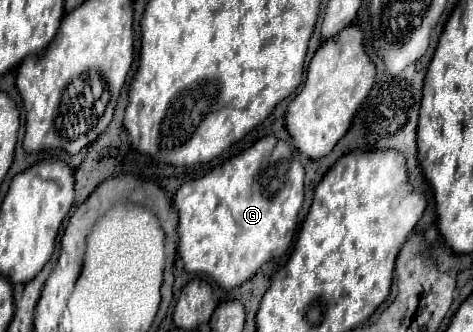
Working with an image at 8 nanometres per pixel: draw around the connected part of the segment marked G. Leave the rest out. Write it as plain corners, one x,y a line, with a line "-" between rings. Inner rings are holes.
272,135
262,137
250,149
236,155
224,167
214,169
200,179
186,181
174,197
174,207
180,217
178,255
184,261
186,271
206,273
222,289
234,289
242,285
266,261
280,257
282,253
288,251
296,231
302,201
304,201
304,167
298,161
298,157
294,157
292,149

